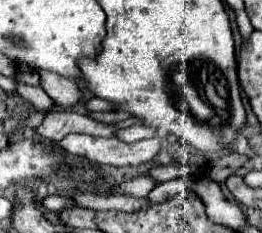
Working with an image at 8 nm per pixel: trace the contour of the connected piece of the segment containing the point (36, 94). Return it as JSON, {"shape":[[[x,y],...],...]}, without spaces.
{"shape":[[[17,81],[16,85],[17,93],[21,93],[25,99],[29,99],[29,101],[35,105],[35,109],[43,109],[45,113],[53,111],[55,103],[53,103],[51,97],[41,89],[41,86],[26,85],[21,81]]]}

